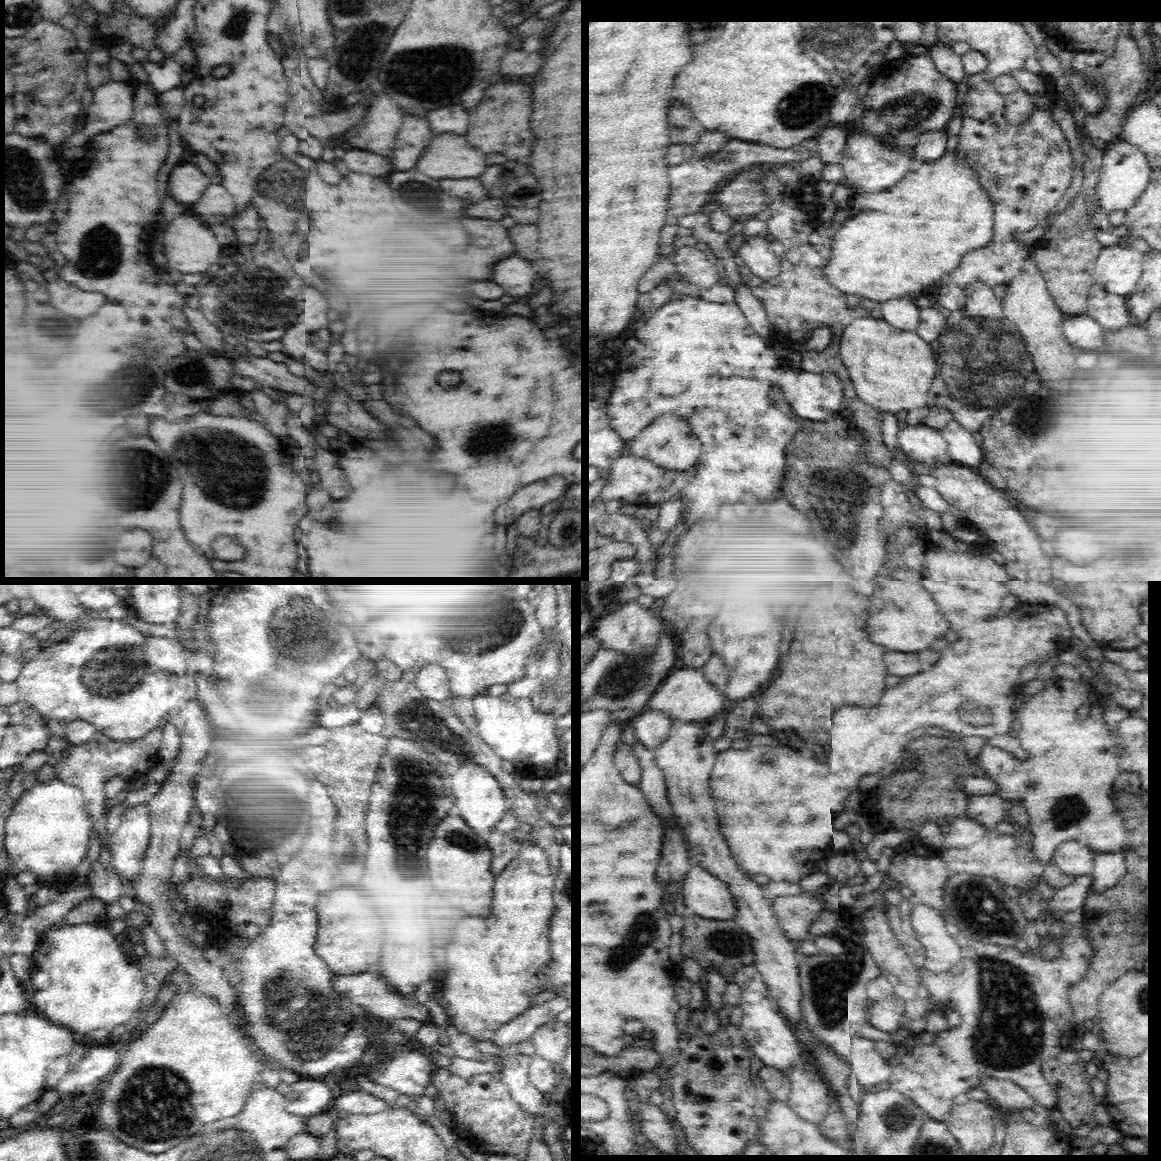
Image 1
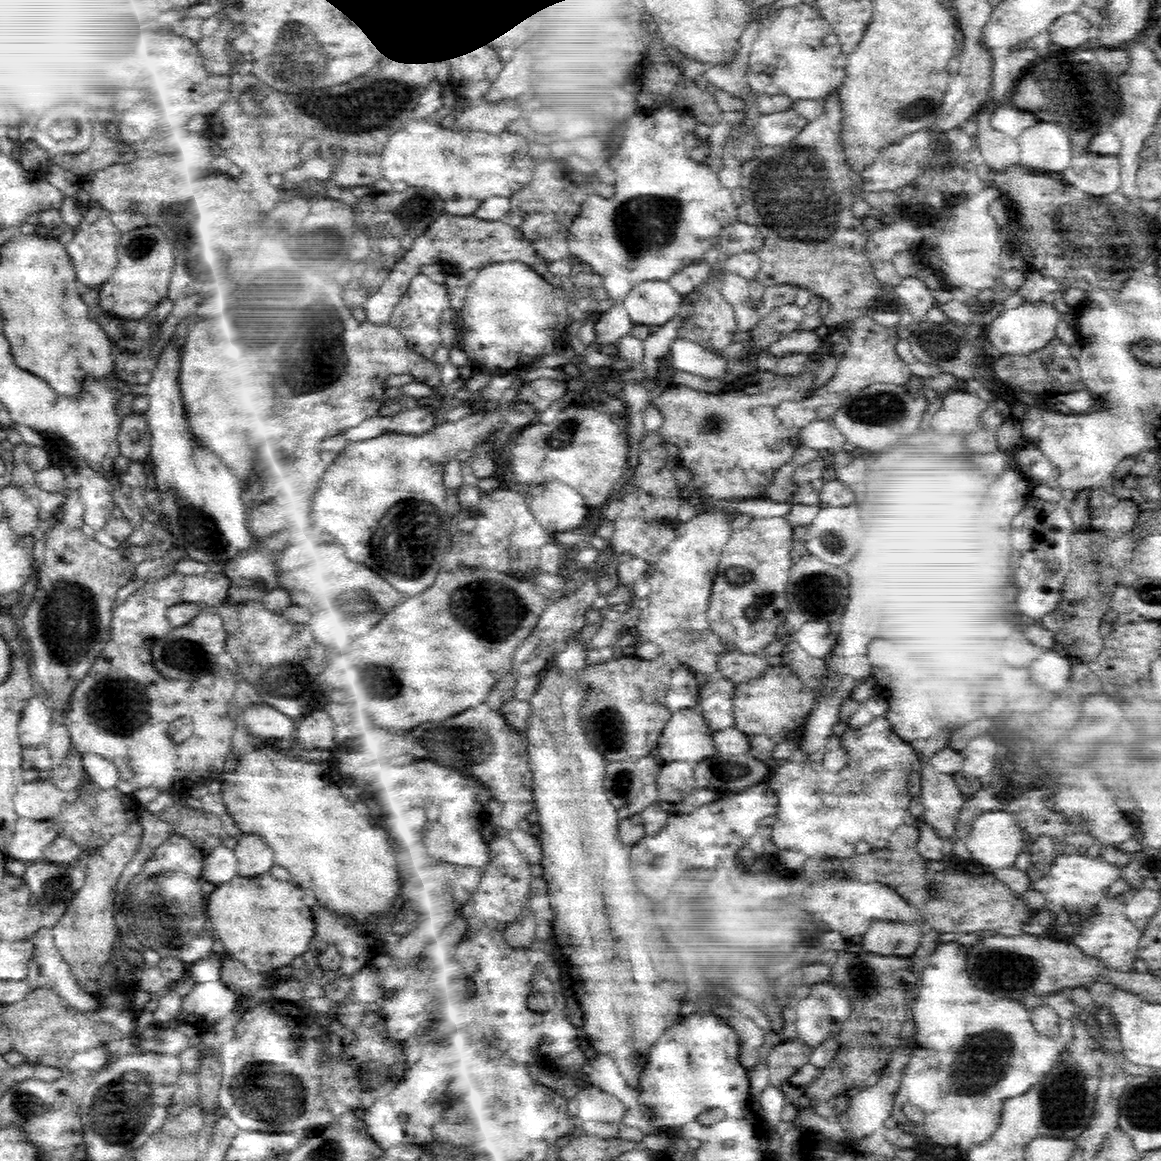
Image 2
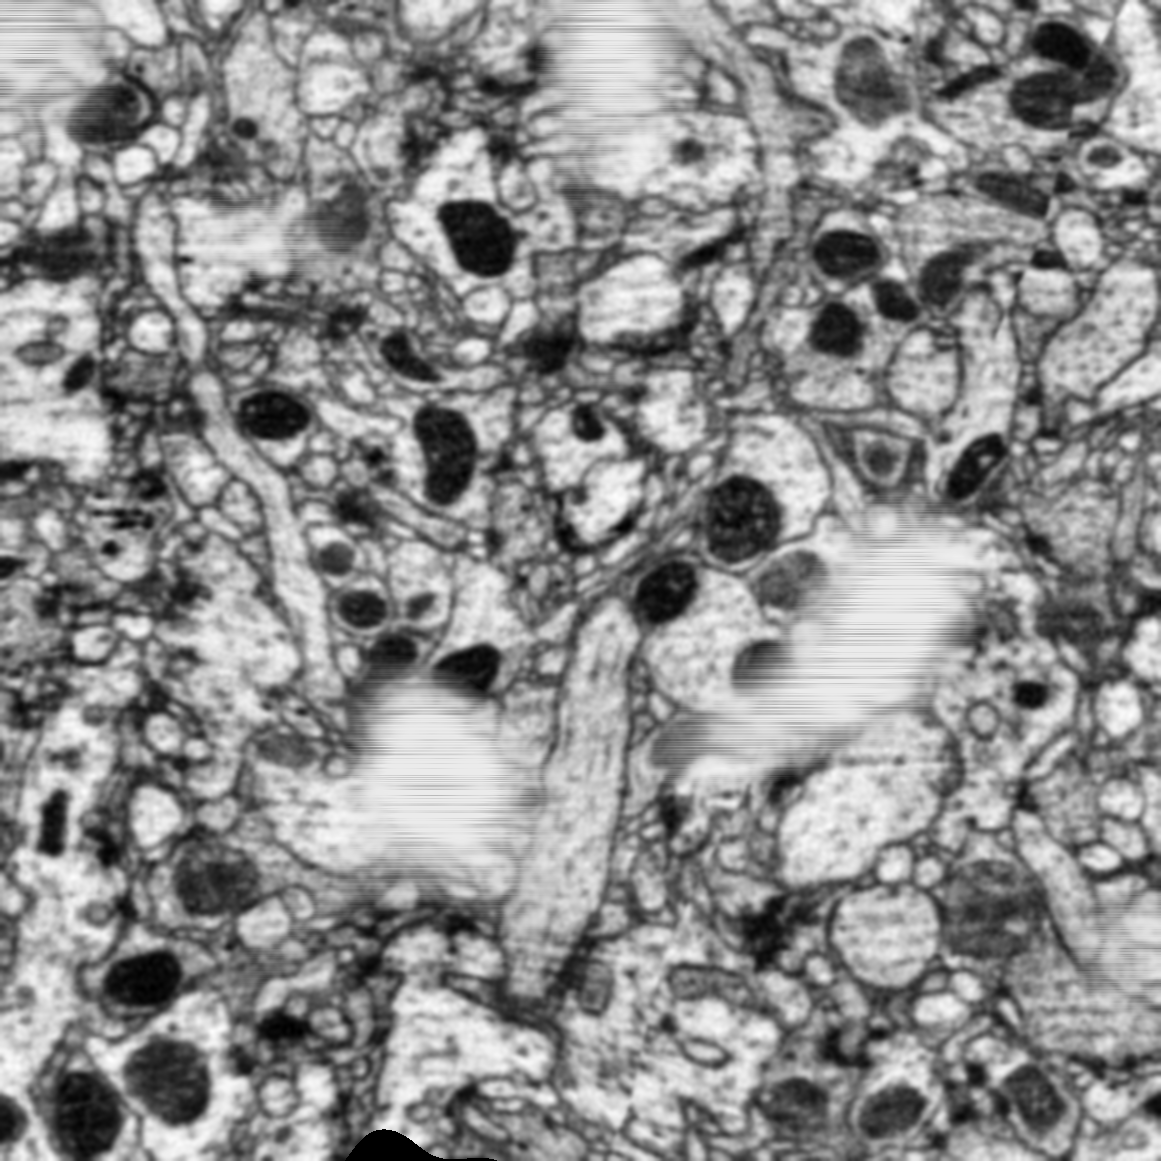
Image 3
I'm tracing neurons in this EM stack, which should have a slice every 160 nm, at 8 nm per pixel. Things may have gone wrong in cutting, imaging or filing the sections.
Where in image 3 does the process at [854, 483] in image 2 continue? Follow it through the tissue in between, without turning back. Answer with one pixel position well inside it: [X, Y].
[319, 470]

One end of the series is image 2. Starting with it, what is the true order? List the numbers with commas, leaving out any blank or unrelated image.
2, 3, 1

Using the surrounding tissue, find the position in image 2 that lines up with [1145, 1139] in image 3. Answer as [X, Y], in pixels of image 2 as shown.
[21, 1133]

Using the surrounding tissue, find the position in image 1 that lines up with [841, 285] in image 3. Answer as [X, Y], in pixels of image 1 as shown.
[251, 836]

